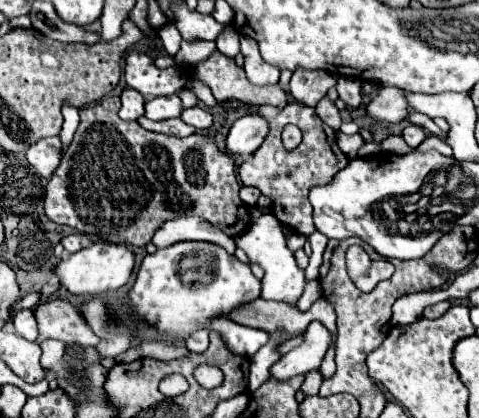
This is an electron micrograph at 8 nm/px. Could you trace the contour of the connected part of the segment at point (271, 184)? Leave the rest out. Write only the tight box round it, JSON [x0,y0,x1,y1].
[227,99,347,235]

